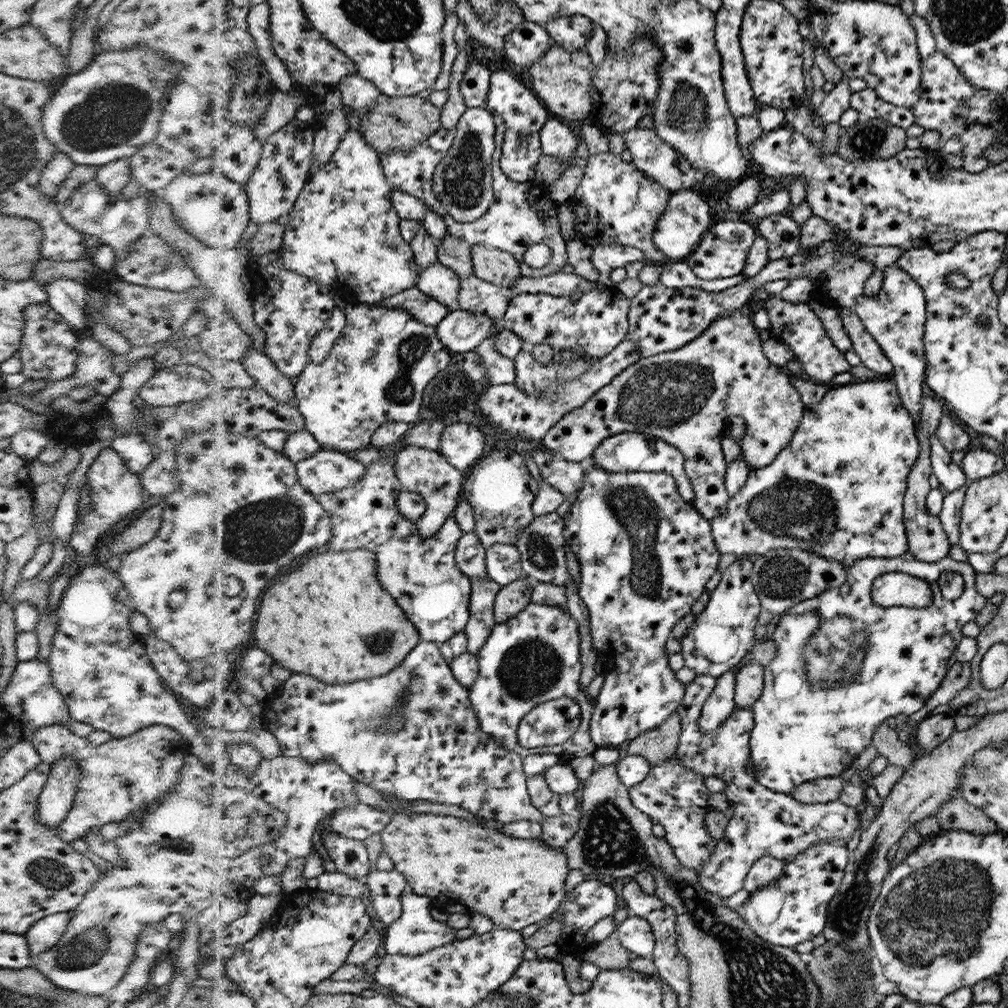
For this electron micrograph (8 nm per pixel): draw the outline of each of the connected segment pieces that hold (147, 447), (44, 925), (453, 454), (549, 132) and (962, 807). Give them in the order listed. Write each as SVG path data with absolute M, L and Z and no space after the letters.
M126 434L122 436L115 436L111 442L111 447L118 453L118 456L122 458L123 463L134 474L140 474L154 459L154 448L148 441L143 439L142 434Z
M59 912L45 916L30 926L25 937L30 947L32 966L38 955L44 954L48 949L52 950L53 946L60 940L67 929L70 917L70 912Z
M458 422L447 425L440 452L445 454L454 466L468 472L485 456L487 449L485 432L472 423Z
M557 117L546 121L541 130L540 143L544 155L566 162L576 156L576 133L570 123Z
M961 794L953 796L947 804L941 806L941 810L934 817L940 822L941 829L966 831L972 834L994 834L1000 832L993 820L977 806L970 804Z

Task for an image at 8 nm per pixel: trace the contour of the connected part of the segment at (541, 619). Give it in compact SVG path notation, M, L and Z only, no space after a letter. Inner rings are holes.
M532 603L516 618L497 624L493 632L490 633L489 640L485 642L485 646L476 654L479 662L478 678L469 687L469 698L474 698L473 710L478 710L477 717L482 718L481 729L493 735L496 740L502 743L502 746L516 754L522 754L523 757L538 753L550 753L570 760L592 755L597 748L592 741L589 727L594 706L589 698L584 696L584 692L580 688L580 670L583 669L583 666L580 666L580 644L580 626L570 616L570 612L562 611L562 607ZM562 697L571 698L580 705L581 723L576 732L564 744L551 747L524 748L517 737L517 728L522 718L535 706Z

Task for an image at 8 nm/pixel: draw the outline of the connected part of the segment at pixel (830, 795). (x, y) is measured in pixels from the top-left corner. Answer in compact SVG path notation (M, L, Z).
M826 777L791 786L790 794L804 803L818 804L838 799L845 786L842 777Z

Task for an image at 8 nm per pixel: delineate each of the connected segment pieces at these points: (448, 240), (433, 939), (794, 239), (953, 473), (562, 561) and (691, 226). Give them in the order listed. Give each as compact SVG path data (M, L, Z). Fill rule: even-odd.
M449 232L447 237L439 244L441 264L458 271L461 278L473 275L473 258L471 257L471 245L461 238L454 237Z
M407 889L402 895L402 904L405 913L402 918L389 927L385 941L387 954L407 954L420 956L435 948L448 946L458 938L458 929L448 926L448 922L440 922L433 915L432 897L416 894L414 890Z
M772 215L755 223L760 233L769 243L769 260L790 258L799 251L800 231L793 218Z
M931 436L931 465L933 473L938 478L939 489L945 494L950 494L965 486L971 479L964 466L956 464L952 459L952 453L936 438Z
M553 513L537 516L536 521L529 526L524 526L525 530L519 534L519 540L514 543L522 558L522 570L529 578L536 582L547 583L555 586L566 586L566 581L570 578L566 566L566 539L562 538L564 522Z
M689 189L671 193L670 202L664 211L661 220L654 232L655 245L670 258L671 262L684 259L684 256L694 251L698 242L702 240L702 234L708 230L710 214L708 204L700 194L694 194Z

